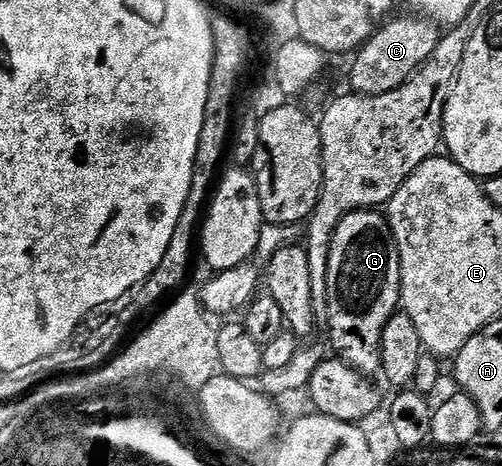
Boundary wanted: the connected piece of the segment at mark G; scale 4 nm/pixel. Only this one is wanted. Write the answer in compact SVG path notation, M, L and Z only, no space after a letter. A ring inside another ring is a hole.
M379 209L354 211L346 215L337 226L334 237L334 254L340 257L340 271L335 271L334 278L340 281L340 294L344 297L344 310L333 309L330 315L332 340L330 346L336 350L347 366L352 366L359 374L376 376L381 373L381 346L383 336L389 329L389 322L398 313L400 301L400 285L402 284L402 268L400 267L400 249L396 243L396 235L392 232L392 224Z

